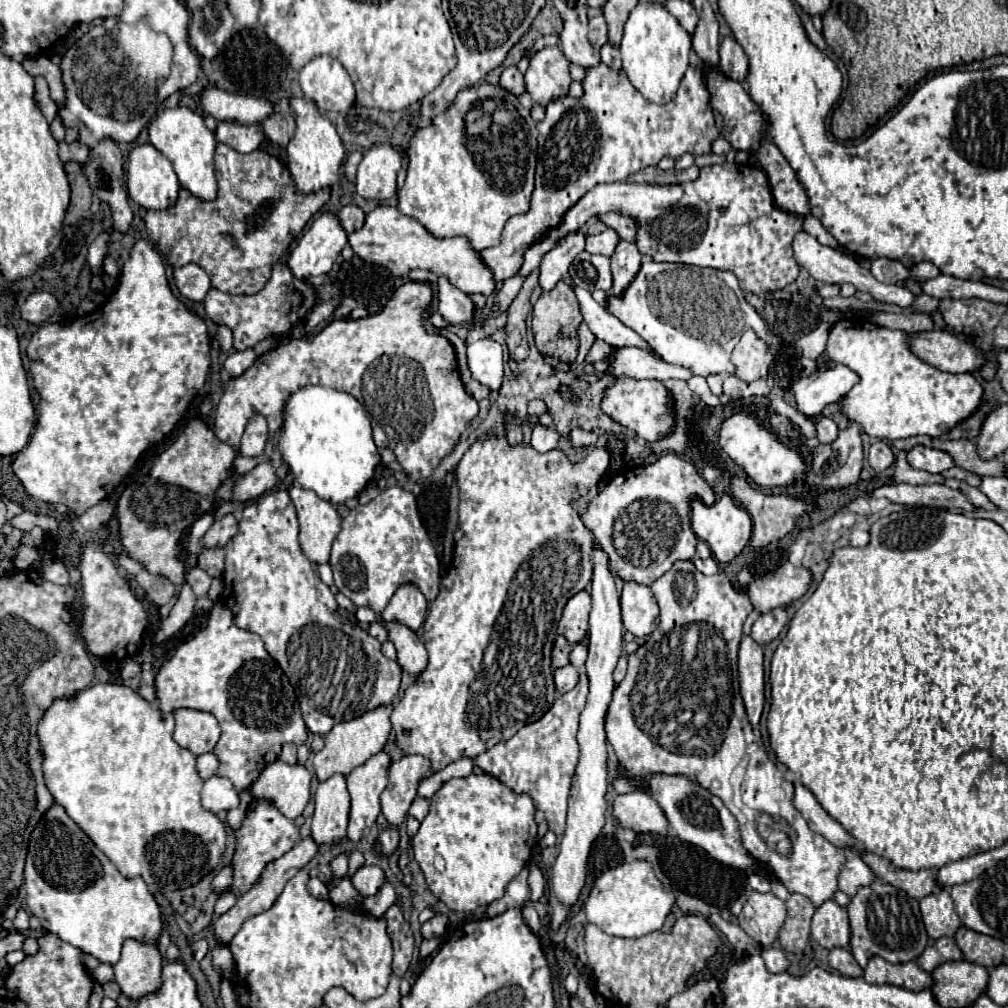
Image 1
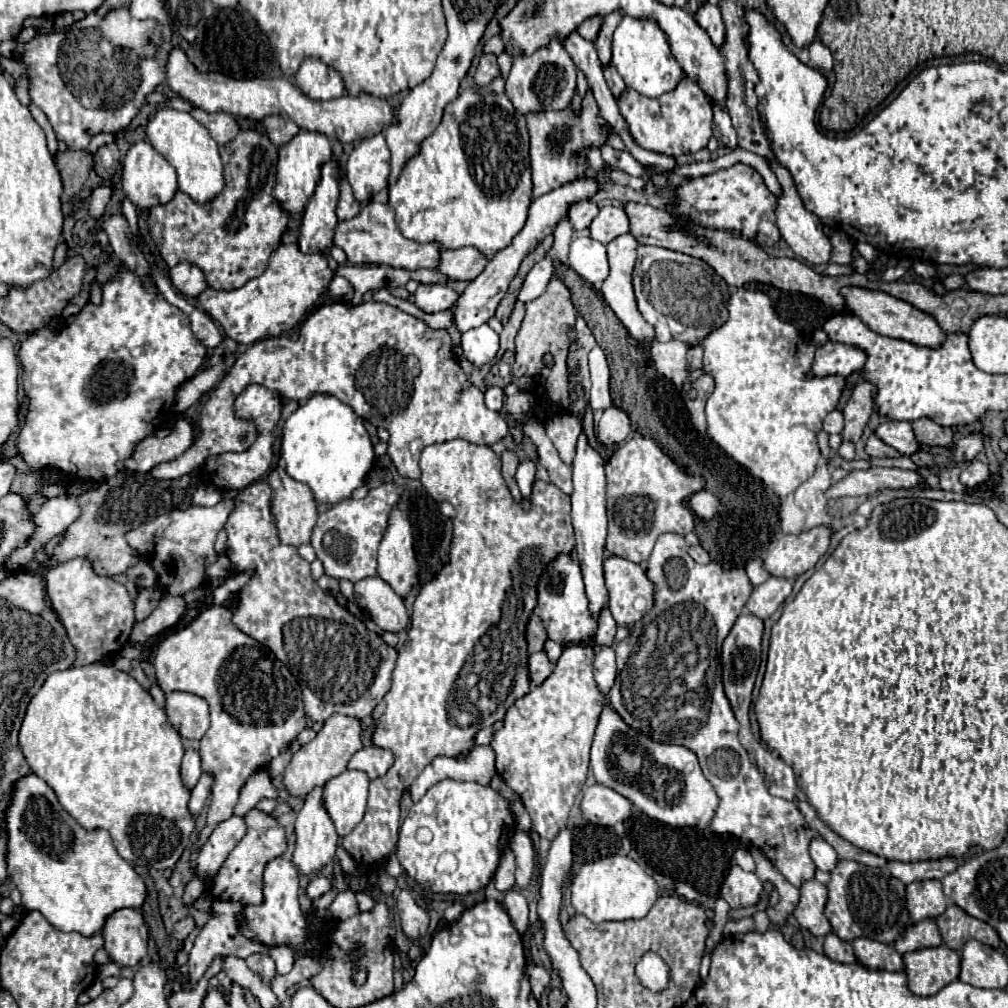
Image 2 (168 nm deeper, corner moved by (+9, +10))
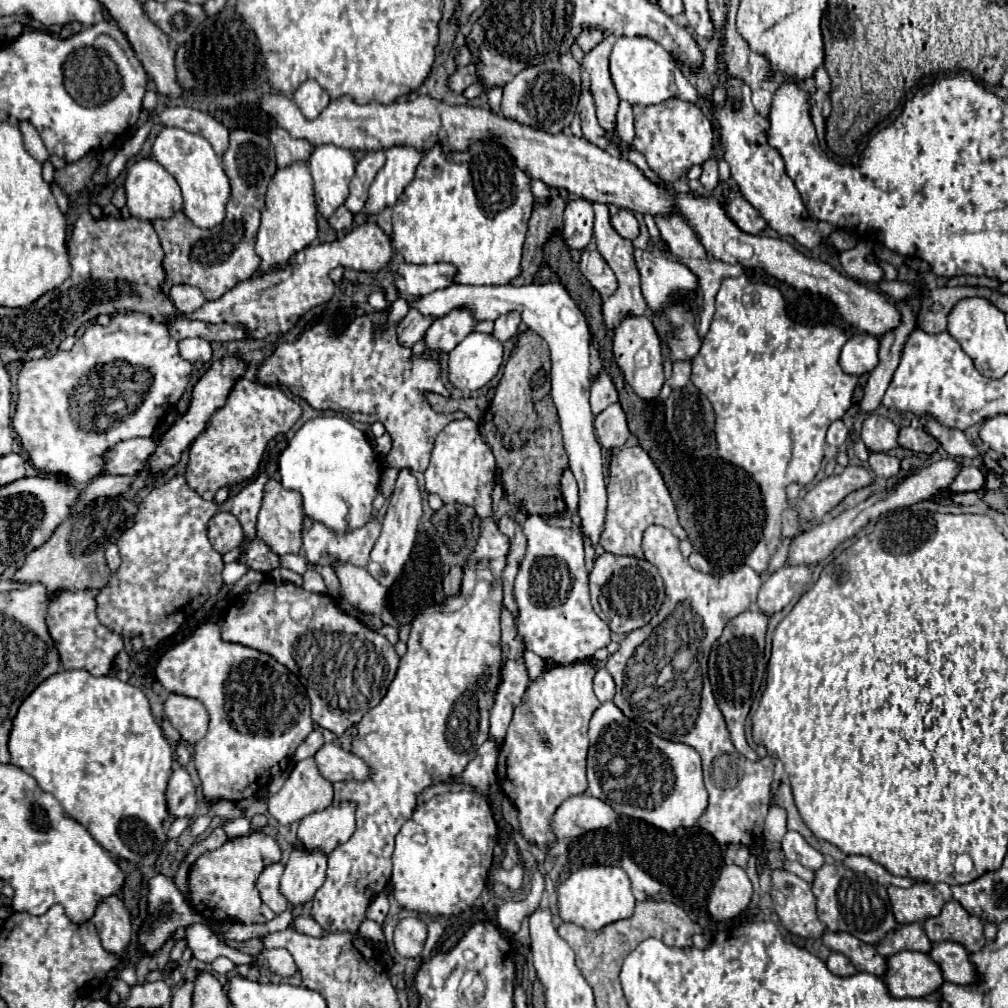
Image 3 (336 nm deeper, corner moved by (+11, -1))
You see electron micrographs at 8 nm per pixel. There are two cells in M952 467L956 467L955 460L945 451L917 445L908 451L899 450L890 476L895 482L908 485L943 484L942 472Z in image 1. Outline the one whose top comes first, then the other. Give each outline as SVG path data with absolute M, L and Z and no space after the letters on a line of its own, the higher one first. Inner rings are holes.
M917 445L917 447L912 447L907 452L909 465L914 469L928 471L928 473L933 474L942 474L946 469L956 467L955 460L945 451Z
M899 450L896 455L896 465L890 476L895 482L907 483L908 485L934 485L943 484L945 478L943 474L928 473L919 469L914 469L907 460L908 452Z

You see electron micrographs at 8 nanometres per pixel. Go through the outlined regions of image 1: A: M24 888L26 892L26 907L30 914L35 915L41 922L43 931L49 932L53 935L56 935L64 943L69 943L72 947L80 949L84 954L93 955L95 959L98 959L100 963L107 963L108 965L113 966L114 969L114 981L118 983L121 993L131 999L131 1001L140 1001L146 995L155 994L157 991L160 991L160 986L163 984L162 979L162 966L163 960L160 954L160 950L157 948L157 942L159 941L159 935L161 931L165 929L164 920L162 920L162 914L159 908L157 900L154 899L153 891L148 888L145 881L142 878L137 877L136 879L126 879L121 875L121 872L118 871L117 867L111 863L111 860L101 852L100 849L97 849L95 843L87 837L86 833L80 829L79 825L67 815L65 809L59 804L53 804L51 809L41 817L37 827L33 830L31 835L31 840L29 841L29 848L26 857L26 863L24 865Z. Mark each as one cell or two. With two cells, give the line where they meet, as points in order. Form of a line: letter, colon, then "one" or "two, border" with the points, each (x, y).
A: two, border (156, 945), (129, 938), (122, 945), (119, 958), (113, 966)

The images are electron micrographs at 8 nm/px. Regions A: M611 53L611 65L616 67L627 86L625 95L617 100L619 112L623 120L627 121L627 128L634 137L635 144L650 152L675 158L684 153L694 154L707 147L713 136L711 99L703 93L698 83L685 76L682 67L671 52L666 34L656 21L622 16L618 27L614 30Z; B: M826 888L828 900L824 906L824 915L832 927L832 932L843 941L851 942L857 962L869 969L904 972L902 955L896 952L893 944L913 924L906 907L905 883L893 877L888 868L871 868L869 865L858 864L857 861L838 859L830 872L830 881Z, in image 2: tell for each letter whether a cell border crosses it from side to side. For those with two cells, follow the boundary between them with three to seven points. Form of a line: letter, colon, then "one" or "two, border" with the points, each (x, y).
A: two, border (685, 76), (673, 89), (654, 98), (645, 96), (633, 88), (627, 88)
B: two, border (850, 941), (858, 936), (867, 936), (883, 943), (892, 944)

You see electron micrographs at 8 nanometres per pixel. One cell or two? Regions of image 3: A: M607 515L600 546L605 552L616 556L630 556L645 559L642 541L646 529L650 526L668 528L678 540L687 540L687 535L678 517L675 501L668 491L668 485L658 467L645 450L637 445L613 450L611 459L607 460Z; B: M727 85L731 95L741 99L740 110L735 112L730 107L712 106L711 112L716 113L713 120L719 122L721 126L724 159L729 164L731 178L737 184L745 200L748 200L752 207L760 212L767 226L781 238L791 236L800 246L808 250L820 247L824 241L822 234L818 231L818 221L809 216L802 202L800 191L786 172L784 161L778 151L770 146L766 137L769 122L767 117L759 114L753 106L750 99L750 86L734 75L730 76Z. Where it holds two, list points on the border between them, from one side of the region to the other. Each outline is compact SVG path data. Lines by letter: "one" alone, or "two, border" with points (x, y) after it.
A: one
B: one

